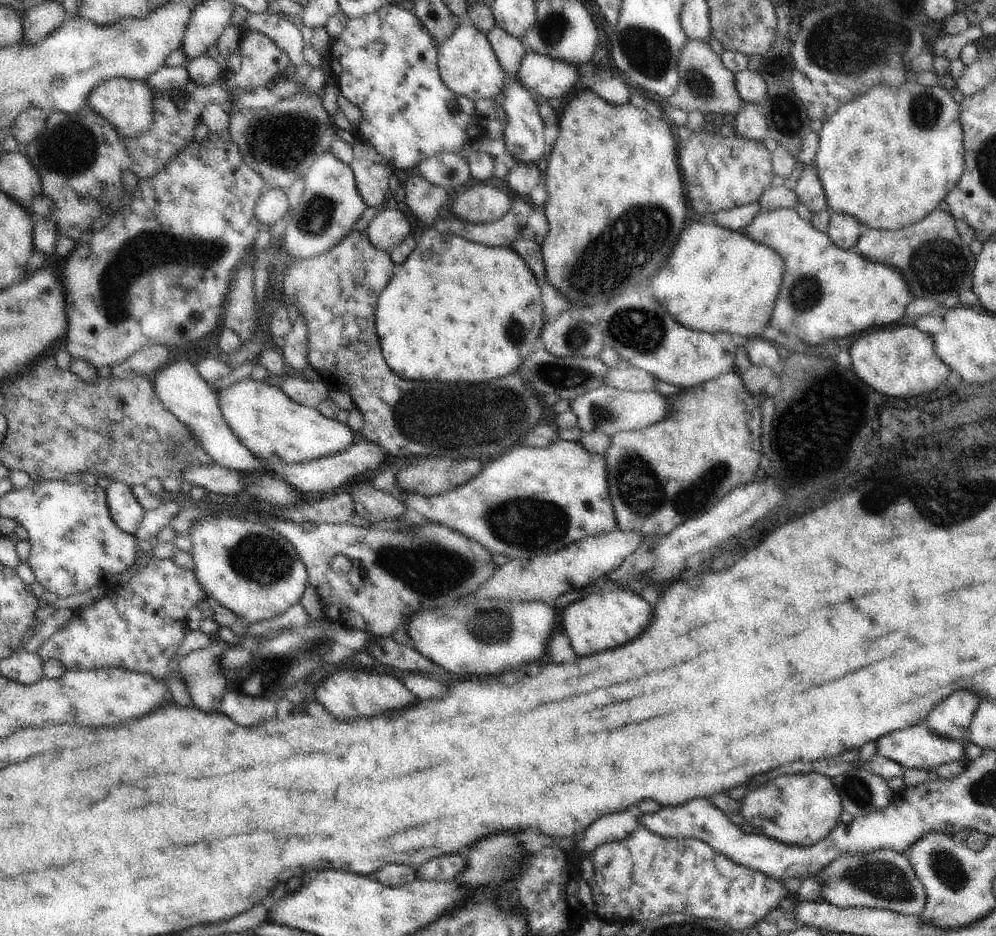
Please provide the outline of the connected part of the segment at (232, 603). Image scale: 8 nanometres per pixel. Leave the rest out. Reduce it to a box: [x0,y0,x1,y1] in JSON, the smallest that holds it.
[190,516,309,624]

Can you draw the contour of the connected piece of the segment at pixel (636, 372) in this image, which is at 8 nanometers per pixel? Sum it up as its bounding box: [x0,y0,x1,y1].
[605,366,658,393]

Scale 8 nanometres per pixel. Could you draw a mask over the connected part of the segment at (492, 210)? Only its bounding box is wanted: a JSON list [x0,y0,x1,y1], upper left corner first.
[452,184,513,224]

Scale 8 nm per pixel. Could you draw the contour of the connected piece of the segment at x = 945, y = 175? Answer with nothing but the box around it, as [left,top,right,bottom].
[813,78,965,231]

